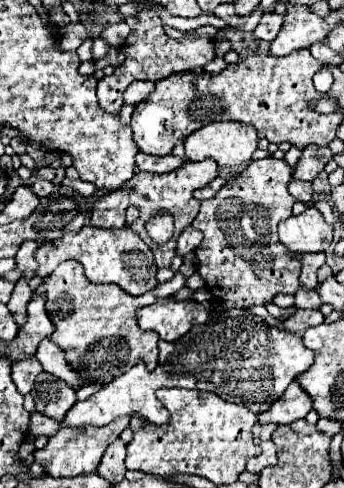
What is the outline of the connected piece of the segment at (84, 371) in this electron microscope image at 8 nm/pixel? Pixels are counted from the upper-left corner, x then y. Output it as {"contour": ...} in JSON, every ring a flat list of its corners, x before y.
{"contour":[[66,260,48,278,44,278,36,292,46,296,46,310,56,326,52,340,66,352,72,368,88,384,108,384,112,378,124,374,138,362,144,362,148,368,158,364,158,336,138,326,136,310,164,296,172,296,184,286,186,278,176,272,172,280,156,286,144,296,130,296,124,294,124,290,120,290,116,284,92,284,84,276,84,268,78,262]]}

